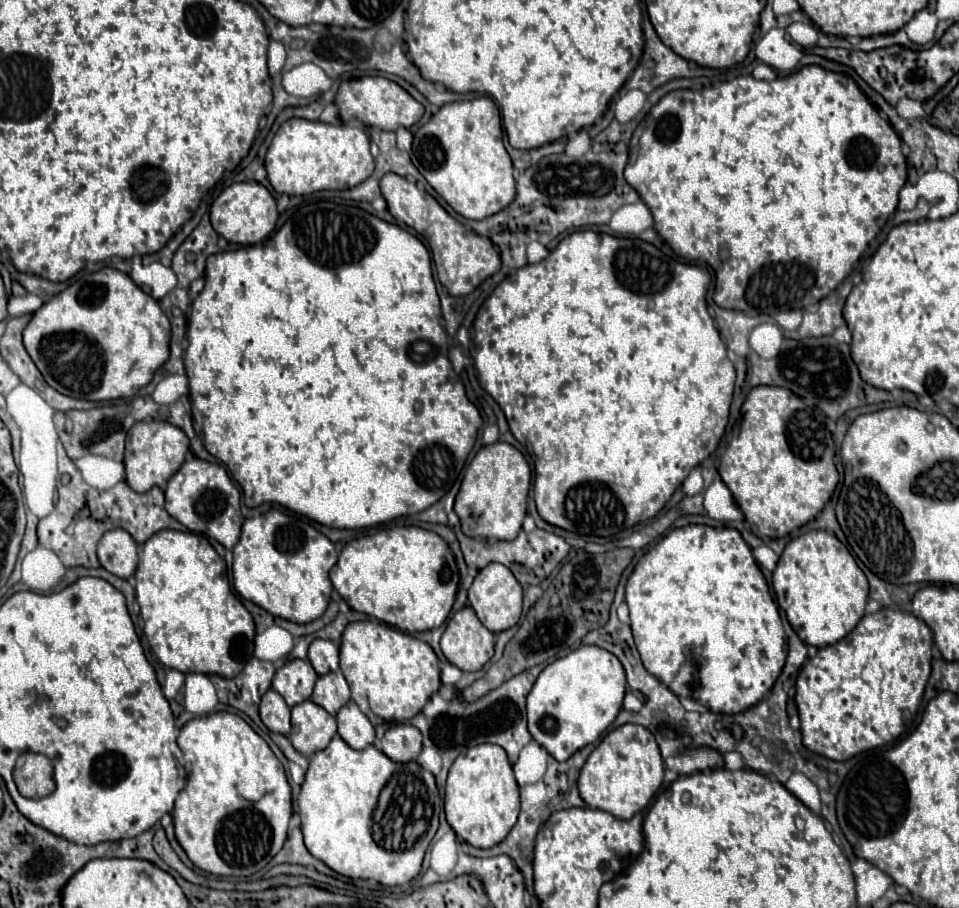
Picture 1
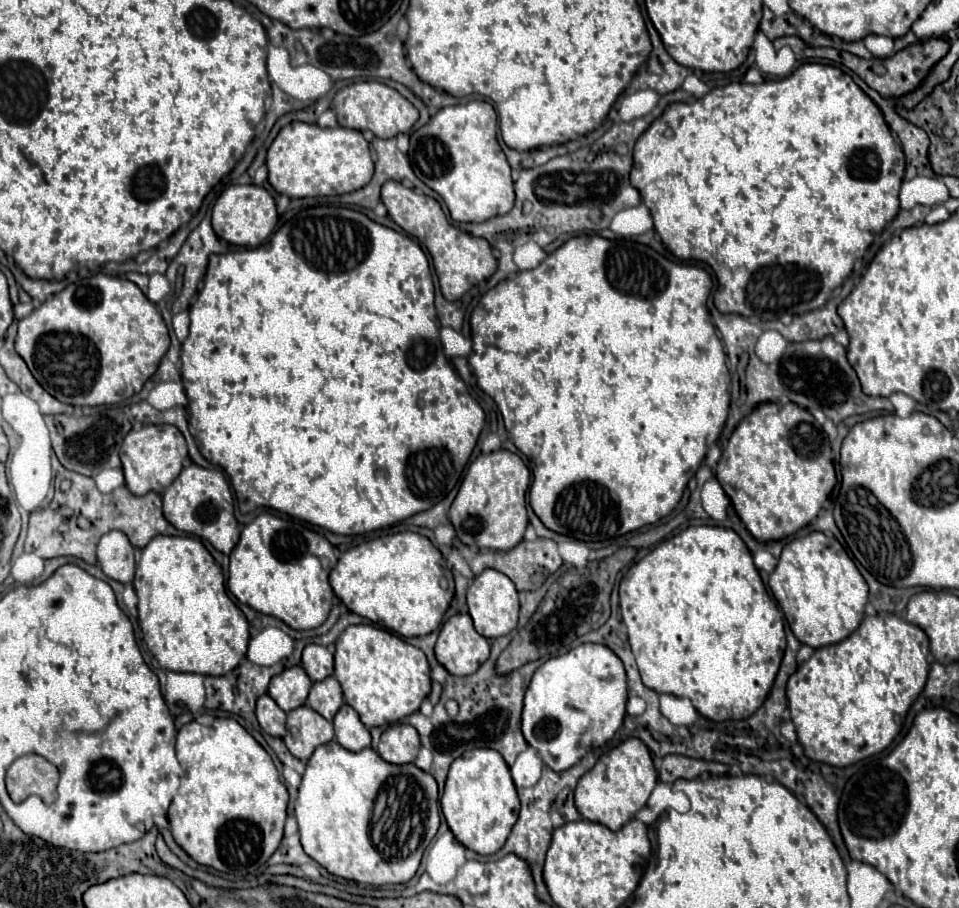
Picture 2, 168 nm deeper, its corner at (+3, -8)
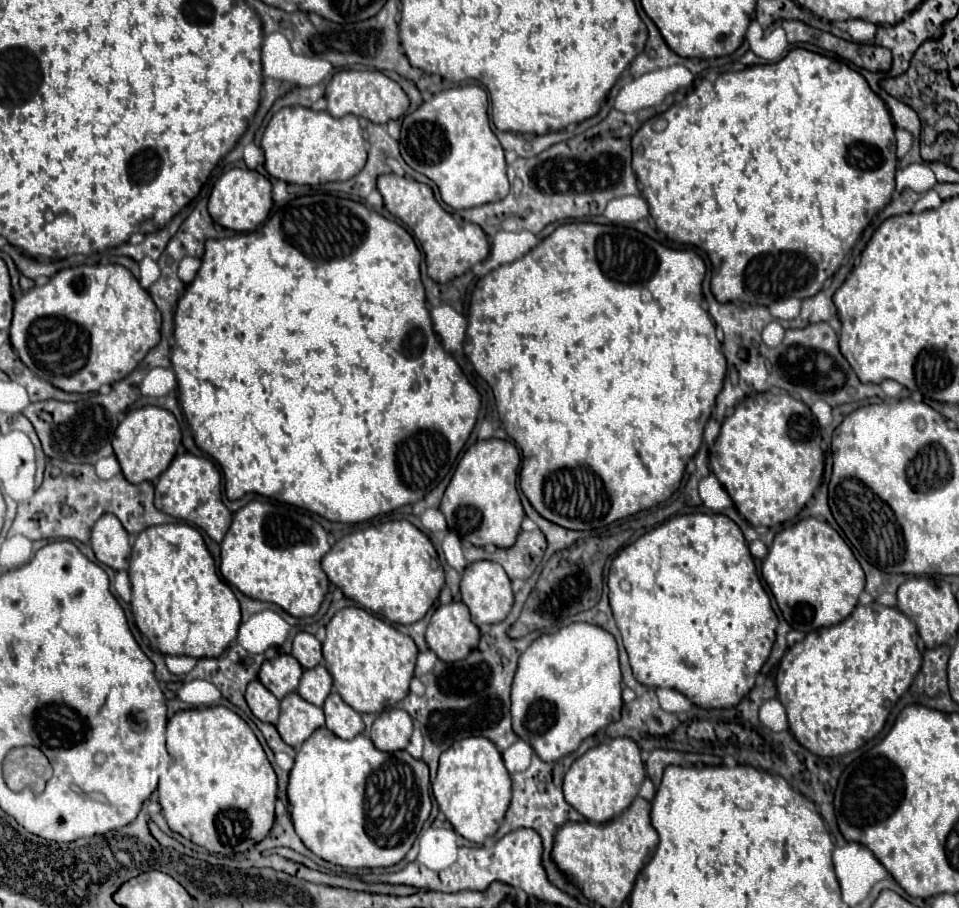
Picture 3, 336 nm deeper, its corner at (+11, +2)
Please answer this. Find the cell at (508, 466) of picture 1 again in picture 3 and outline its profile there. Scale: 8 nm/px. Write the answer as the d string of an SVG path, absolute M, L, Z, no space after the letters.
M490 438L472 444L460 458L440 502L448 530L474 546L494 544L496 548L510 548L520 534L520 524L524 518L524 508L516 490L518 466L520 454L512 442Z

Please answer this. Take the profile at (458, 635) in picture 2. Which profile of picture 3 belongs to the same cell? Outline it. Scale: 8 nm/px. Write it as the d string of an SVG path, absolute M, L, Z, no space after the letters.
M452 602L446 606L438 606L436 612L430 618L428 630L426 630L426 642L430 650L436 652L436 656L444 662L458 662L464 660L480 642L480 630L470 620L470 612L462 602Z

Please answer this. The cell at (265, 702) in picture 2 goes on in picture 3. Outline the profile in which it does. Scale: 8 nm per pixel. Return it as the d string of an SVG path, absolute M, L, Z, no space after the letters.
M252 680L248 684L248 688L246 688L246 702L248 702L252 714L258 720L276 724L278 712L280 712L280 700L276 696L272 696L272 692L268 692L268 688L264 688L260 684L260 680Z

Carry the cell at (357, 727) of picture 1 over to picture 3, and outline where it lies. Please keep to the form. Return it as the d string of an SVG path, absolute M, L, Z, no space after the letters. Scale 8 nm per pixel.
M330 692L328 700L324 702L324 714L326 714L326 728L334 732L338 738L350 740L356 734L364 732L362 716L352 710L336 692Z

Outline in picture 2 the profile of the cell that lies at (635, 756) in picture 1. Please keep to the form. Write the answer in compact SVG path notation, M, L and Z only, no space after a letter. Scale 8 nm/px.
M626 738L578 780L578 786L574 790L574 800L578 812L586 820L600 822L610 830L620 830L646 806L656 784L658 784L658 774L654 770L652 756L646 744L640 738Z

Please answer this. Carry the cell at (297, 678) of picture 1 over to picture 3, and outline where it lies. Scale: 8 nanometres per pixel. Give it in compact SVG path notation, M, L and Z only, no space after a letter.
M282 654L278 658L266 660L260 668L258 678L276 698L284 698L298 688L302 672L304 668L292 654Z

